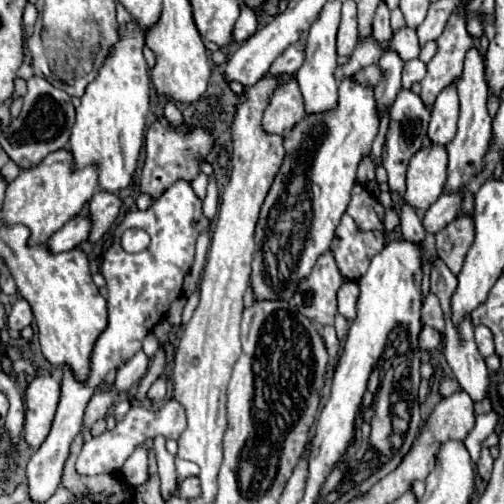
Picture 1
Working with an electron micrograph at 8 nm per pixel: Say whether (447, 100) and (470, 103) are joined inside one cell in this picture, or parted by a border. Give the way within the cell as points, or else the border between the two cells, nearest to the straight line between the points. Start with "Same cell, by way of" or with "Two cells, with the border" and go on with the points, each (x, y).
Two cells, with the border (446, 146), (456, 136), (458, 130), (460, 100), (458, 97), (458, 92), (456, 91), (455, 82)

